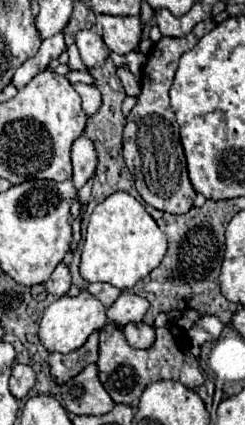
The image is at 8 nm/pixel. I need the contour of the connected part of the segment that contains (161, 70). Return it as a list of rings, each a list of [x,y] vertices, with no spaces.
[[[204,20],[194,26],[194,30],[182,38],[164,36],[156,48],[152,50],[144,72],[142,72],[142,92],[138,96],[136,106],[128,114],[128,122],[124,126],[124,160],[126,166],[136,176],[136,190],[144,198],[146,204],[170,212],[170,214],[186,214],[194,204],[194,188],[188,178],[186,158],[180,144],[178,124],[174,122],[174,112],[170,108],[168,90],[174,80],[174,72],[178,68],[178,58],[190,50],[206,32],[210,32],[216,24],[212,20]]]

